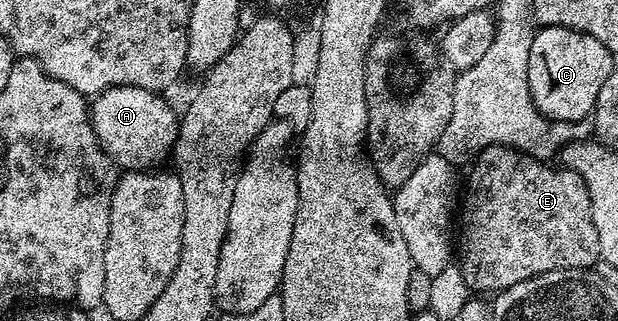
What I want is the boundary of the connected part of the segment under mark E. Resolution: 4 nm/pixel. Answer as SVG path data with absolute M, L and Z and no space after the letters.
M505 146L486 148L473 161L469 169L470 189L466 192L466 201L460 204L462 233L456 236L456 267L461 270L471 293L502 292L549 272L570 274L573 268L590 268L599 263L602 251L592 218L588 186L573 172L557 172L546 164L549 163Z

